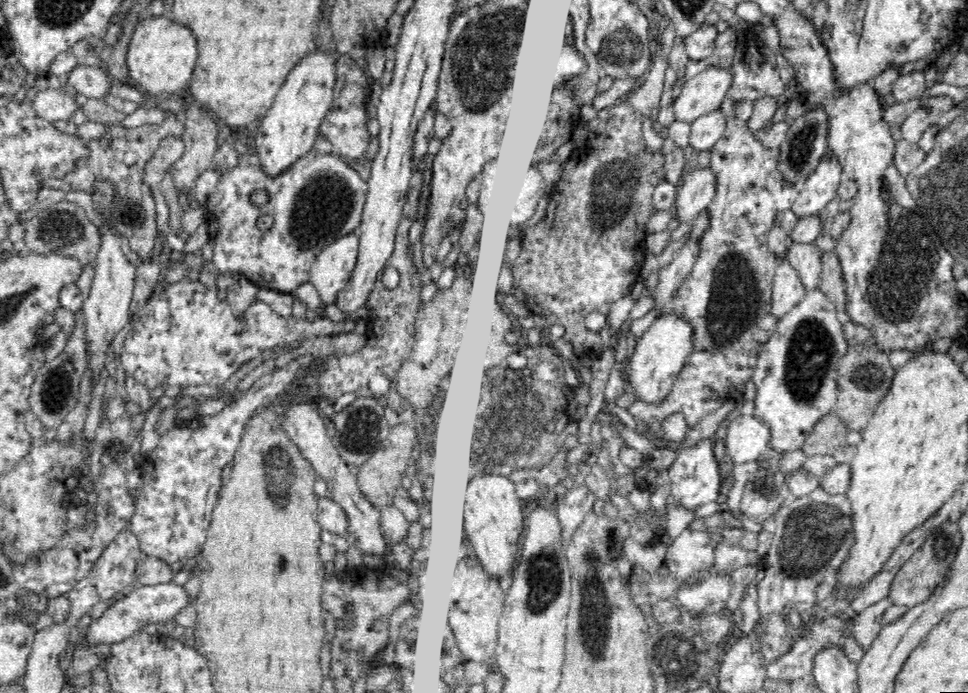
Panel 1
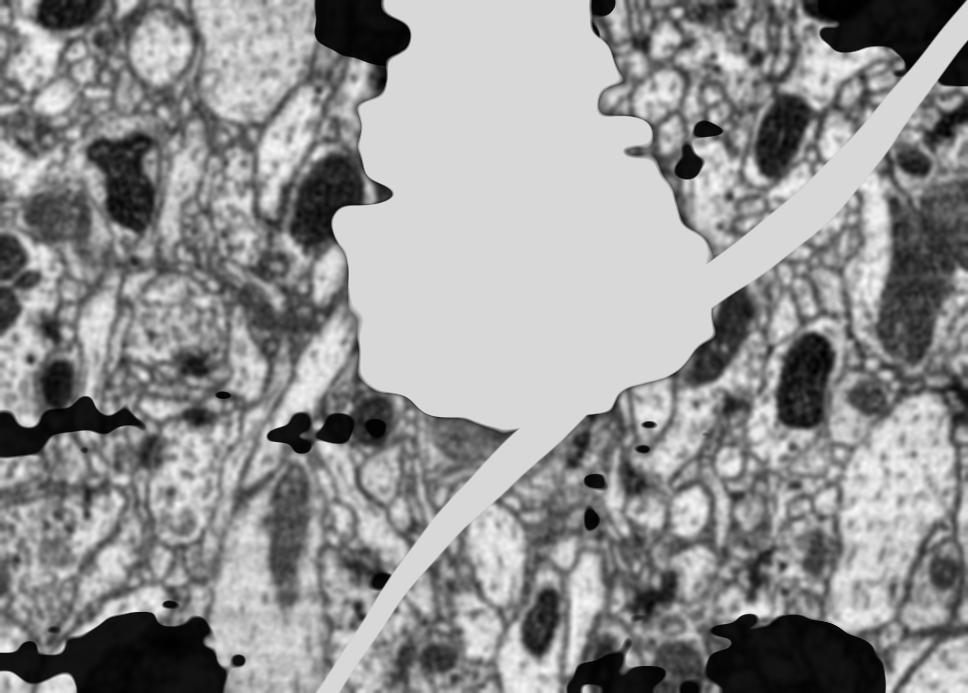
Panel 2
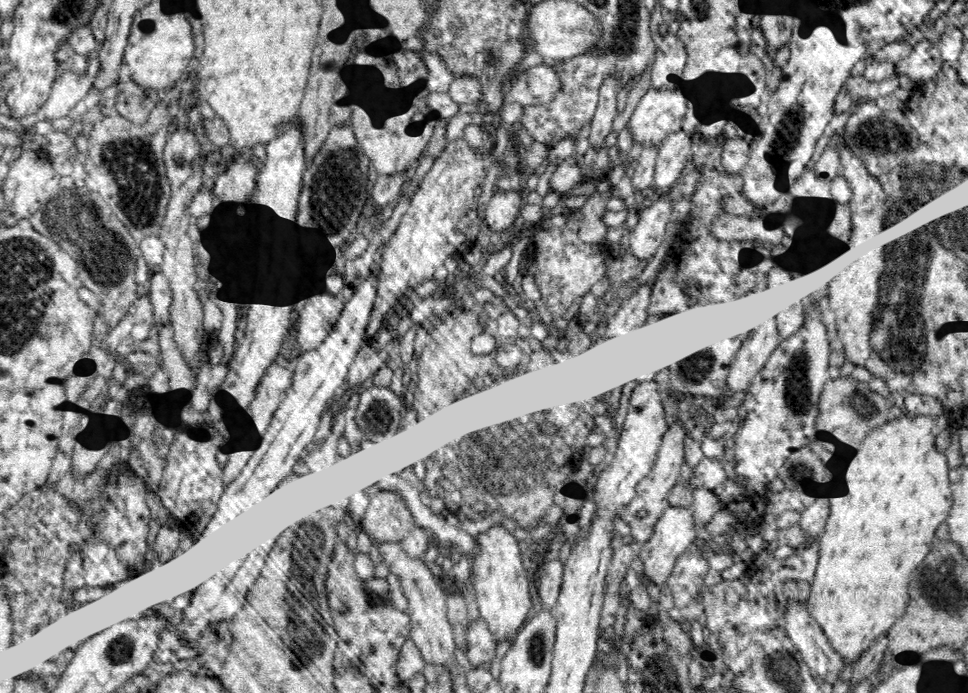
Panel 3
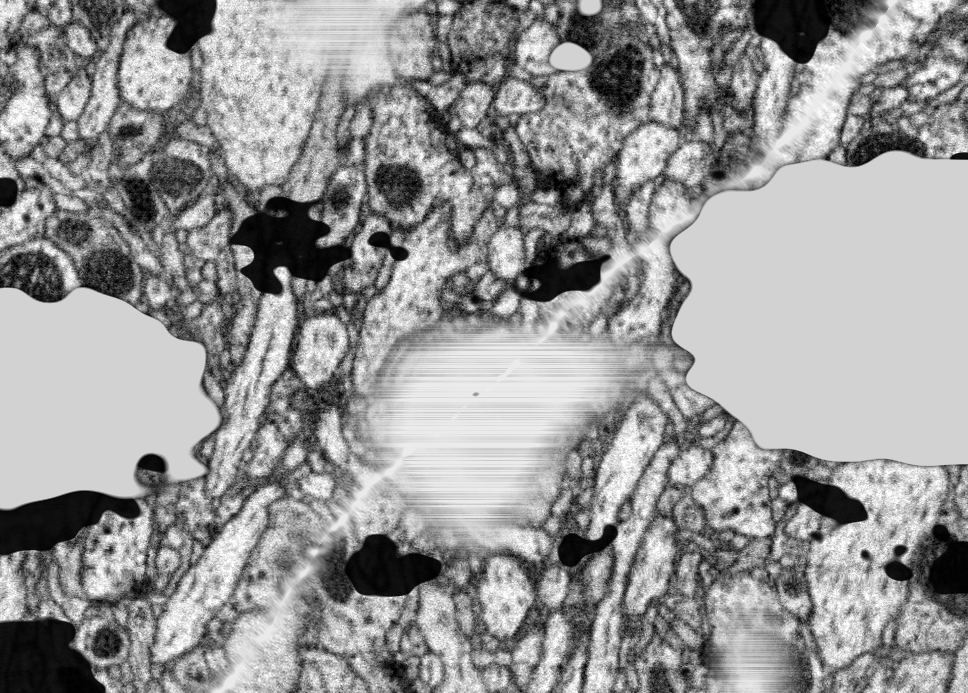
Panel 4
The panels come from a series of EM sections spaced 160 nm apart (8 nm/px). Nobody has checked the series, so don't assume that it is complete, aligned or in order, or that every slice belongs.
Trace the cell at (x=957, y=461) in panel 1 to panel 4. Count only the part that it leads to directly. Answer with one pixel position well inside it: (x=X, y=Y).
(x=880, y=505)

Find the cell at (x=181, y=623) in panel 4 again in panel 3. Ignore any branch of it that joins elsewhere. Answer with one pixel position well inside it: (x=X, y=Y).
(x=319, y=376)

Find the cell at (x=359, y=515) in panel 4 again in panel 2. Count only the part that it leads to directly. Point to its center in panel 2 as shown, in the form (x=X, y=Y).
(x=380, y=476)

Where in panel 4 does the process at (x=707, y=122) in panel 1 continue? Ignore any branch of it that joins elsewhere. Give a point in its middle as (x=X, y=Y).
(x=671, y=201)

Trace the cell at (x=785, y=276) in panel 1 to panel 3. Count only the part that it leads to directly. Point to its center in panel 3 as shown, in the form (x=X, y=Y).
(x=764, y=337)

